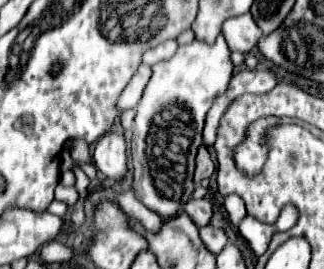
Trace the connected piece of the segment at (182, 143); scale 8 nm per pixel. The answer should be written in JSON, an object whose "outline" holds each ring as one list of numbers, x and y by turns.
{"outline":[[223,35,211,45,195,39,189,45,181,45,171,59,153,65,153,77,135,115,131,157,135,195,161,217,173,217,181,209,181,203,191,197,195,187,195,155,201,145,205,115,215,97,227,91,231,77,231,51]]}

